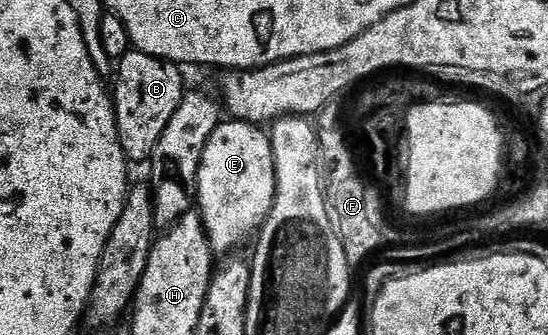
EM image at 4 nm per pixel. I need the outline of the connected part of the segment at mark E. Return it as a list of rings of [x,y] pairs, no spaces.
[[[219,121],[200,160],[196,195],[196,210],[202,216],[215,255],[229,255],[249,234],[258,234],[274,206],[275,194],[276,172],[269,133],[253,122]]]

